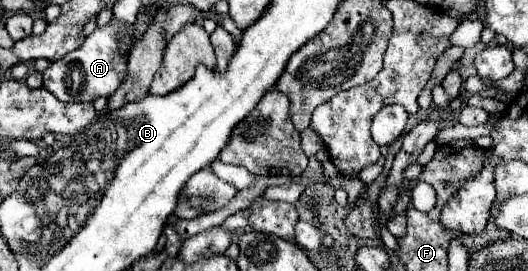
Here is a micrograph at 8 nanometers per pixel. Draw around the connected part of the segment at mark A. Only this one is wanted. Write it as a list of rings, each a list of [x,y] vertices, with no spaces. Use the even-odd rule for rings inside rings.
[[[110,21],[104,29],[96,29],[92,35],[86,37],[82,47],[66,53],[62,59],[52,61],[44,71],[44,89],[54,93],[60,101],[94,101],[96,97],[110,97],[124,73],[126,73],[126,55],[118,53],[118,39],[122,37],[122,25],[118,21]]]

